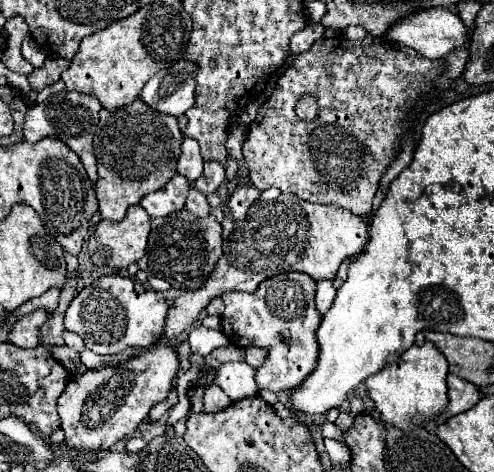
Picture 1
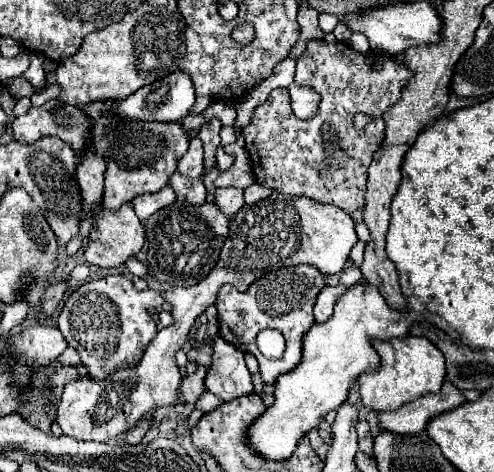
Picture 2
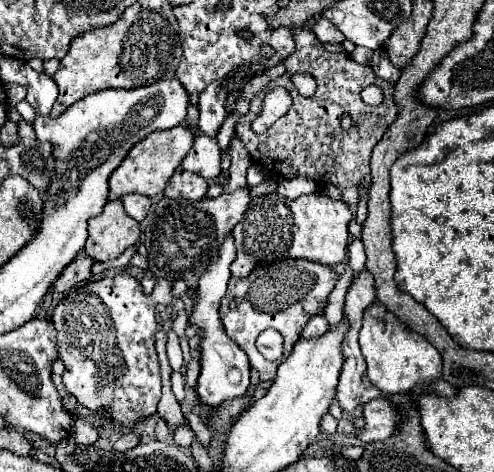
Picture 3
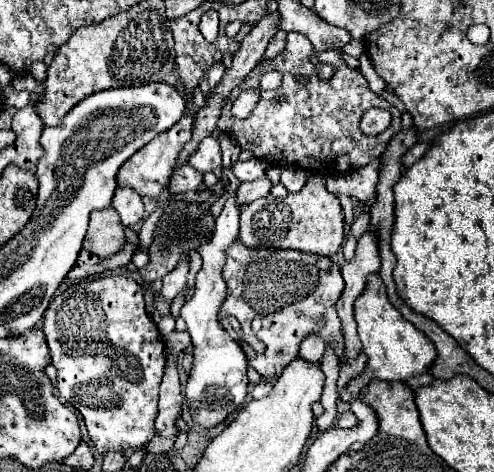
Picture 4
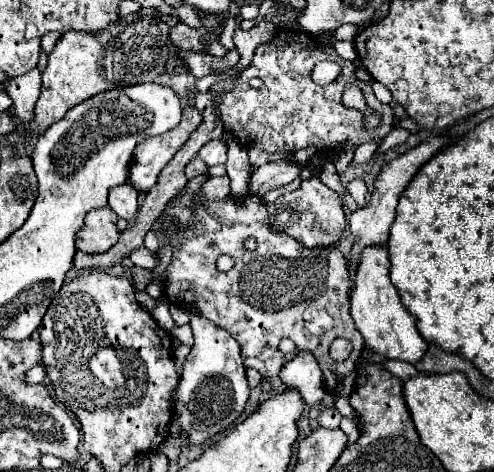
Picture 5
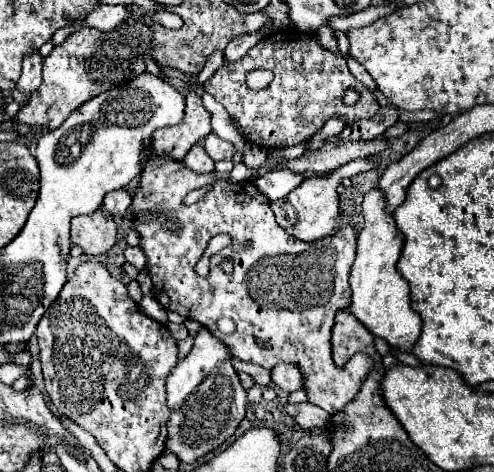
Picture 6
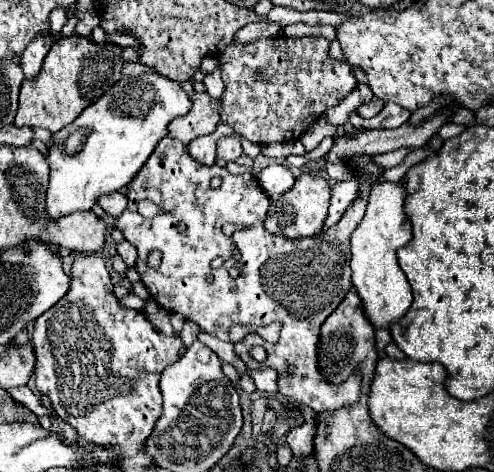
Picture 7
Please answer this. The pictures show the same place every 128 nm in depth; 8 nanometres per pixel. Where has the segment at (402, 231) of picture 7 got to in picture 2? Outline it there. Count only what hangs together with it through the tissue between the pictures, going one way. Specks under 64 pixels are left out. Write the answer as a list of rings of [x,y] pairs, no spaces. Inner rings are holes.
[[[408,336],[404,340],[376,342],[374,348],[378,348],[382,366],[376,372],[368,372],[368,374],[360,376],[360,380],[358,380],[360,398],[362,398],[364,406],[368,406],[376,412],[392,412],[424,394],[440,392],[444,376],[446,376],[444,356],[428,338]]]

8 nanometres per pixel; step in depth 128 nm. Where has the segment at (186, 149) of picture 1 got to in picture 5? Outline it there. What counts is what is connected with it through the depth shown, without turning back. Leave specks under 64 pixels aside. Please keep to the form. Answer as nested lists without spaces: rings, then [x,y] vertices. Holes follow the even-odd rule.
[[[210,140],[208,144],[202,146],[202,150],[198,152],[198,156],[200,156],[208,166],[224,164],[224,162],[226,162],[226,144],[224,144],[222,140]]]

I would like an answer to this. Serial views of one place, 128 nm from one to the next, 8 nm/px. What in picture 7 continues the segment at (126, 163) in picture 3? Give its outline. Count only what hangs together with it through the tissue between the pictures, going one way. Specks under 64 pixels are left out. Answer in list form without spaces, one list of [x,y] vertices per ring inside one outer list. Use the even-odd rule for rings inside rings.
[[[206,92],[204,94],[190,94],[192,108],[186,116],[180,116],[168,124],[168,136],[182,140],[184,146],[190,144],[190,140],[202,136],[202,134],[212,134],[220,122],[220,102],[210,98]]]

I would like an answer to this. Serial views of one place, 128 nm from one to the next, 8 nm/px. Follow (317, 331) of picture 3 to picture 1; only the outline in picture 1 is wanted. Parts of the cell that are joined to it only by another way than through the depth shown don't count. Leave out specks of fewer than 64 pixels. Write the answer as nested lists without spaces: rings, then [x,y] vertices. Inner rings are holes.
[[[328,280],[318,282],[318,286],[316,286],[316,308],[320,314],[326,314],[330,310],[334,296],[336,296],[336,290],[334,290],[332,282],[328,282]]]

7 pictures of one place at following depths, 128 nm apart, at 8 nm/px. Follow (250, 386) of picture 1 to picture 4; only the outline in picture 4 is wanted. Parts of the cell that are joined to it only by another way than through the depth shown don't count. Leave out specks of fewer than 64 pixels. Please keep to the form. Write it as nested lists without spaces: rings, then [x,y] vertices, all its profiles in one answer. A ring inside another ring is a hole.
[[[234,194],[228,198],[224,204],[218,220],[216,220],[216,230],[214,236],[208,244],[200,246],[200,256],[204,260],[200,272],[196,274],[196,284],[194,284],[194,296],[188,300],[180,316],[184,318],[188,326],[188,334],[194,344],[194,362],[192,362],[192,372],[188,376],[186,384],[186,400],[192,412],[192,418],[204,426],[212,428],[218,422],[222,422],[232,410],[236,410],[236,402],[244,402],[246,392],[248,392],[248,376],[246,376],[246,354],[242,348],[224,332],[218,320],[218,310],[226,298],[226,282],[222,278],[222,270],[226,264],[226,248],[236,242],[238,238],[238,206],[234,202]]]

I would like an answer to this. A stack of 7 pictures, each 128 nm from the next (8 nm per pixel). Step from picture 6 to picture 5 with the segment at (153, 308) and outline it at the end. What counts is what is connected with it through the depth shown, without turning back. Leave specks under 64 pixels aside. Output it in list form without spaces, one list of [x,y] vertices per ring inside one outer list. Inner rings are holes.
[[[158,304],[158,306],[152,310],[152,318],[154,318],[166,332],[170,332],[170,330],[174,328],[174,320],[172,320],[166,304]]]

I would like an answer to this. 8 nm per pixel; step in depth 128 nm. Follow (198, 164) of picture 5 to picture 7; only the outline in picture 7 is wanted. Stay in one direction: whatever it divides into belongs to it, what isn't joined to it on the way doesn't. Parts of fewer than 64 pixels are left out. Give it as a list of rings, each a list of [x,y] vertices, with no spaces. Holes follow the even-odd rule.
[[[218,124],[216,132],[212,132],[212,136],[200,136],[188,144],[190,156],[204,166],[214,166],[214,160],[216,160],[214,146],[216,146],[216,140],[222,136],[224,136],[224,124]]]

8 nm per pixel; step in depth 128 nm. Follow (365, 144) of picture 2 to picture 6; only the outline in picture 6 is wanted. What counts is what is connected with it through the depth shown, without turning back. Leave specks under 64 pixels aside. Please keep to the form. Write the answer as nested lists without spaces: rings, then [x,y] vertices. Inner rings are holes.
[[[296,28],[268,34],[254,48],[250,48],[240,62],[224,62],[224,66],[218,68],[216,74],[202,84],[202,88],[228,110],[234,124],[238,124],[242,130],[246,142],[260,148],[288,148],[302,144],[320,132],[328,118],[344,118],[346,110],[348,124],[376,116],[380,110],[376,96],[350,74],[346,58],[322,48],[316,42],[316,34],[298,32]],[[254,68],[272,70],[274,74],[274,80],[258,92],[250,90],[244,80]],[[346,88],[356,88],[362,96],[352,108],[342,104],[342,94]]]

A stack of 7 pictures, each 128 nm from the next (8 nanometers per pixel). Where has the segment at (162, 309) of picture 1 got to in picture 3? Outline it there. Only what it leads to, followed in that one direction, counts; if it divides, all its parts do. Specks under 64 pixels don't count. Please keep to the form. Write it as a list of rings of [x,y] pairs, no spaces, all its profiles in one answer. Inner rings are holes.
[[[118,274],[72,288],[58,302],[52,322],[58,332],[58,352],[66,364],[62,382],[82,406],[92,412],[108,406],[120,426],[156,412],[160,400],[160,368],[154,348],[158,334],[156,308],[174,300],[170,288],[172,282],[160,278],[154,292],[146,296],[136,278]]]

